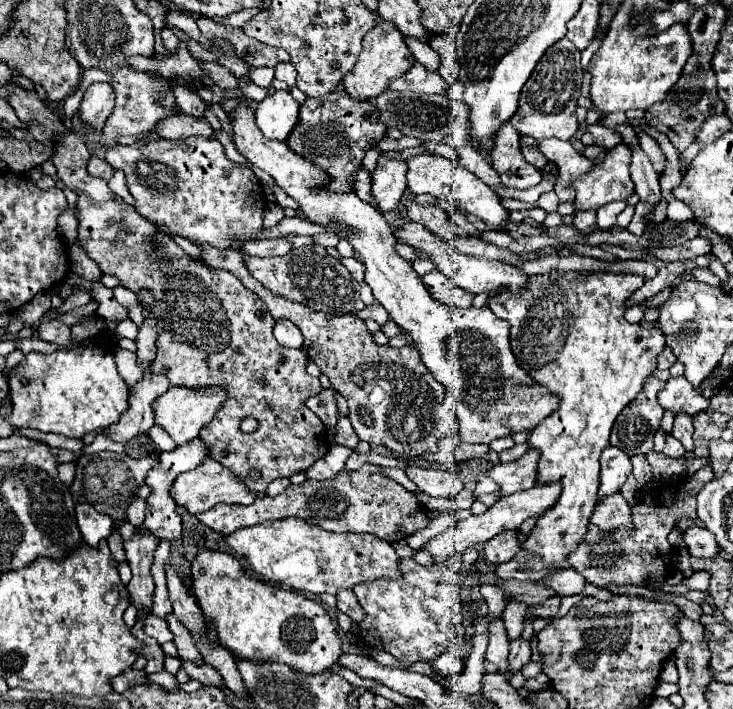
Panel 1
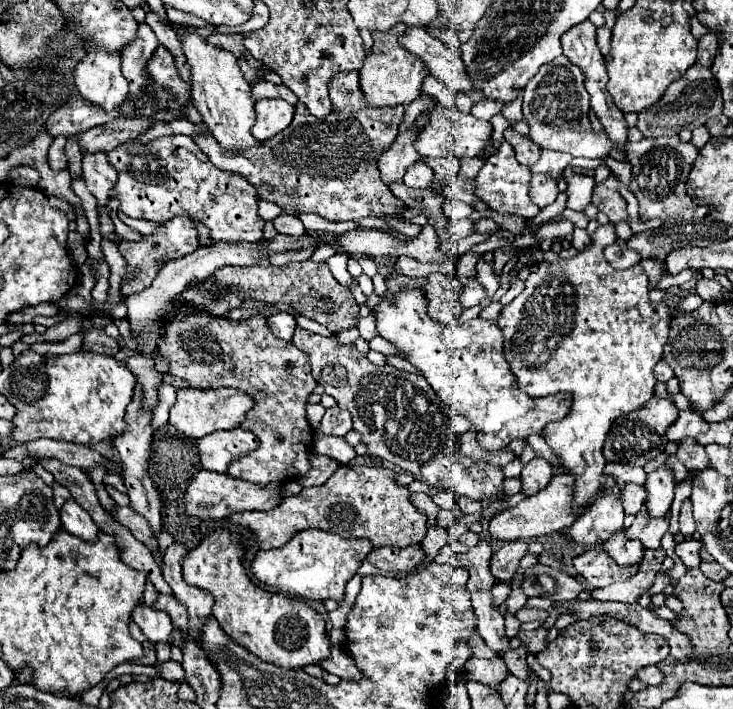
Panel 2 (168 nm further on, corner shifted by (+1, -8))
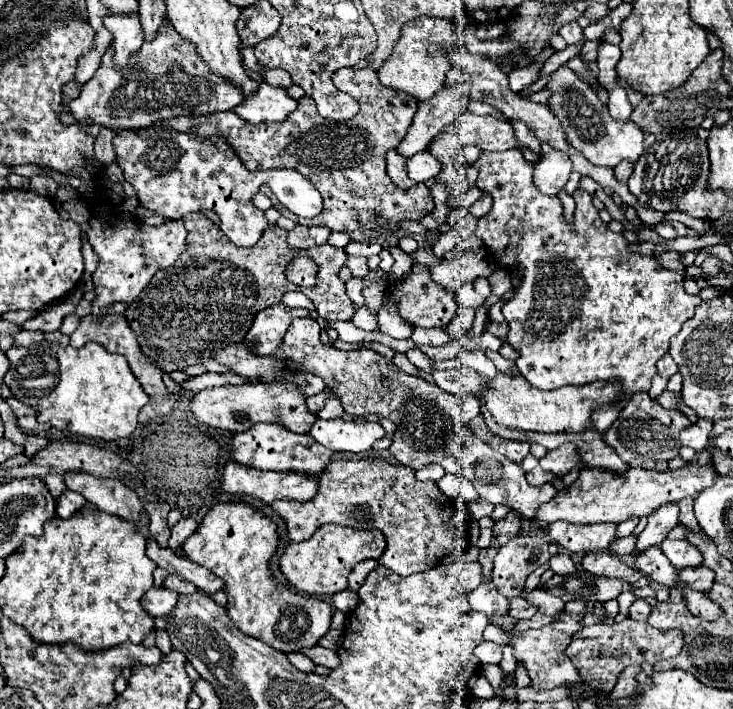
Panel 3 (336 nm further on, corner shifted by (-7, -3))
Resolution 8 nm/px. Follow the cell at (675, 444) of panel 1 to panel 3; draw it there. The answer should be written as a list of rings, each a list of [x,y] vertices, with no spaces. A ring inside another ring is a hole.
[[[665,503],[659,509],[655,509],[651,515],[647,515],[647,527],[637,537],[637,547],[633,553],[641,553],[643,549],[651,545],[659,545],[667,533],[679,523],[679,505],[677,503]]]

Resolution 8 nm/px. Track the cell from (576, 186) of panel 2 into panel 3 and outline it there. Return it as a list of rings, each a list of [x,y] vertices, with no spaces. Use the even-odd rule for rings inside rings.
[[[519,149],[483,153],[475,165],[479,167],[477,187],[493,197],[493,207],[489,215],[479,219],[475,235],[483,239],[495,263],[523,269],[523,285],[515,291],[515,297],[503,305],[503,315],[509,323],[507,341],[519,353],[515,365],[533,387],[545,391],[591,381],[619,381],[623,385],[623,397],[605,403],[591,413],[593,429],[599,435],[605,435],[629,403],[631,395],[637,391],[649,391],[651,379],[657,375],[655,363],[669,351],[669,339],[693,317],[701,297],[685,293],[683,277],[663,269],[655,257],[631,253],[625,237],[613,233],[609,225],[603,225],[599,211],[591,203],[593,197],[585,189],[575,191],[575,219],[565,223],[561,219],[561,201],[535,189],[533,165],[525,161]]]

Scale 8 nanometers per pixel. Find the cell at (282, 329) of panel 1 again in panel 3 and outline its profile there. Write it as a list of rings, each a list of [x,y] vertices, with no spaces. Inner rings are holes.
[[[283,303],[267,307],[255,317],[255,321],[245,337],[245,343],[251,345],[251,351],[255,351],[255,353],[259,351],[259,355],[273,353],[283,343],[283,337],[289,329],[291,321],[295,317],[305,317],[305,315],[309,315],[307,309],[291,309]]]

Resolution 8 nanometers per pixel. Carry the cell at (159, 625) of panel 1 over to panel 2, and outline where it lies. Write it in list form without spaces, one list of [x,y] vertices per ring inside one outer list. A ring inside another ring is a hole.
[[[141,604],[133,610],[133,622],[143,630],[143,634],[149,638],[151,644],[157,642],[169,642],[173,626],[167,612],[155,610],[153,606]]]

